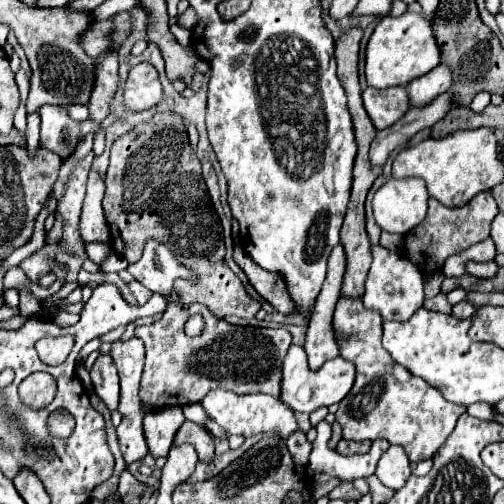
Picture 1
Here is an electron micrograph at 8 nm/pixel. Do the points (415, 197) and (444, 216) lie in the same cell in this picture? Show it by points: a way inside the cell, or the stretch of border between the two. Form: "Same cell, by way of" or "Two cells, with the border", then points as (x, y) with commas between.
Two cells, with the border (404, 237), (405, 234), (408, 234), (412, 229), (415, 229), (420, 223), (424, 222), (424, 219), (427, 215), (427, 202), (429, 201), (429, 198)

